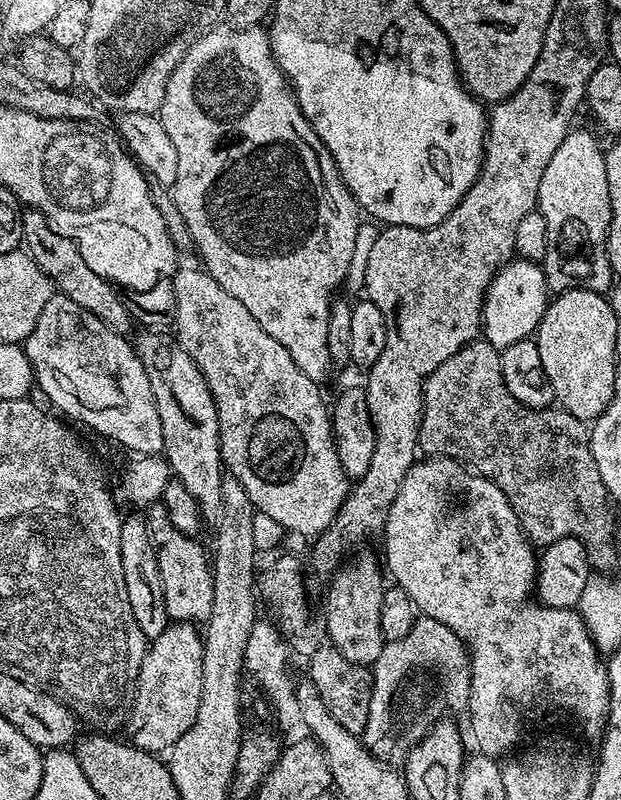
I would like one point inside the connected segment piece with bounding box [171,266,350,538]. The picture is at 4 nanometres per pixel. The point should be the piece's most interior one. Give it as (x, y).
(276, 440)

